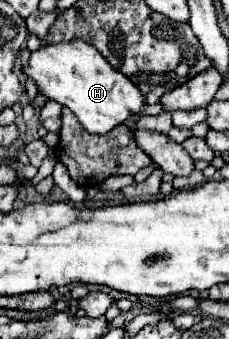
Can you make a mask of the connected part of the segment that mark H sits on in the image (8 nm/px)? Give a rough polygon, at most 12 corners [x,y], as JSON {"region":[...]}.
{"region":[[83,39],[41,45],[21,71],[91,135],[145,107]]}

